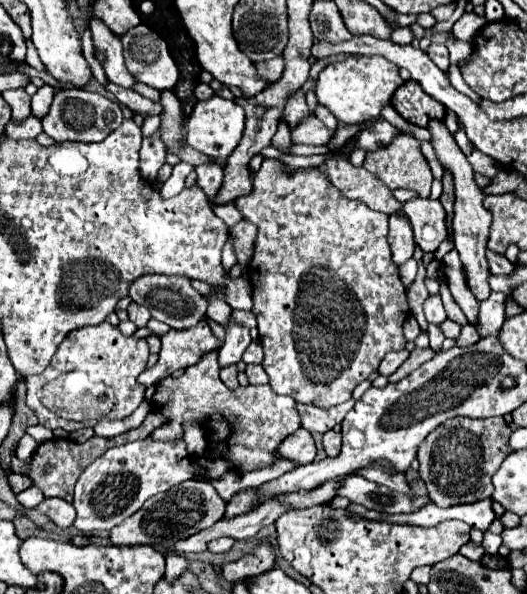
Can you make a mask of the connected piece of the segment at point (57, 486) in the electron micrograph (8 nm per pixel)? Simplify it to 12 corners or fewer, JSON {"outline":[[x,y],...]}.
{"outline":[[150,411],[140,427],[86,443],[52,439],[32,455],[44,497],[72,503],[74,485],[106,449],[146,439],[166,423]]}

